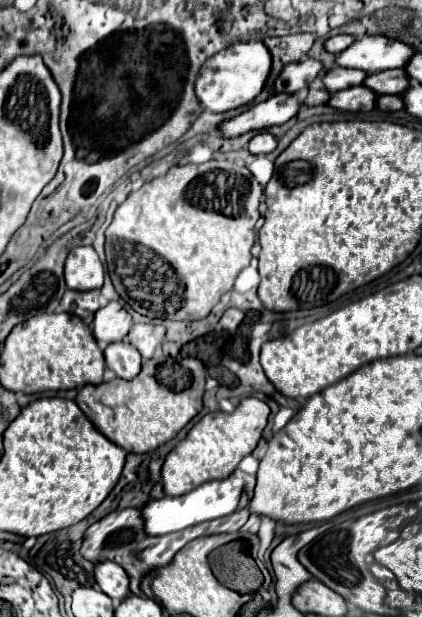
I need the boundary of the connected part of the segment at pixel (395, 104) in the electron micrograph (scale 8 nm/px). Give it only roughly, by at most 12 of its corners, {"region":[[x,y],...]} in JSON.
{"region":[[383,95],[377,107],[383,111],[403,109],[401,95]]}

